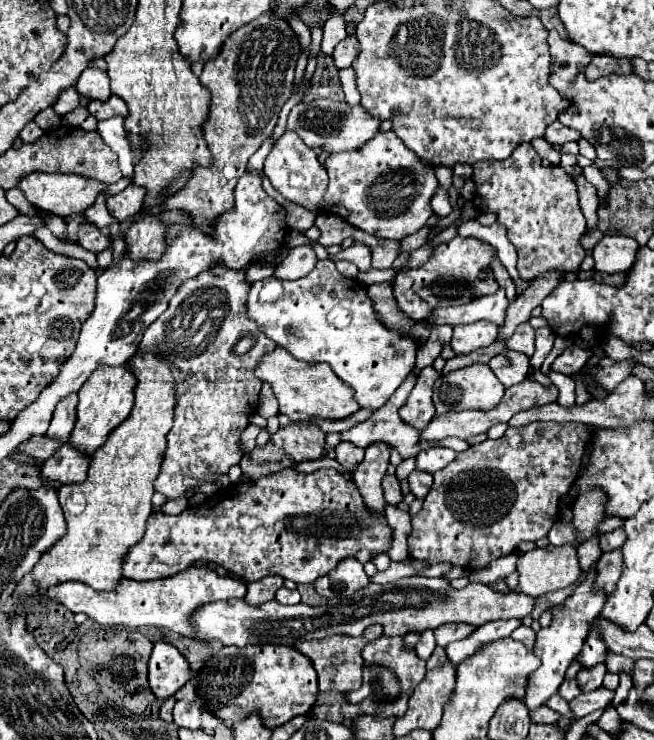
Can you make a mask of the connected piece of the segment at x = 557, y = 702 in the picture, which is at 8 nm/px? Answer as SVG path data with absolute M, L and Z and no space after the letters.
M556 693L556 695L552 695L548 701L546 701L546 705L552 709L552 711L556 711L556 713L560 713L564 719L570 719L570 721L576 721L576 717L574 717L574 713L572 713L572 709L570 709L570 705Z

